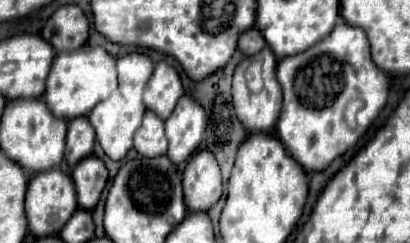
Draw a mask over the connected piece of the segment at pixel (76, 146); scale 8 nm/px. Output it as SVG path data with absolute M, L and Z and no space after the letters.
M75 118L75 122L67 122L67 146L65 146L65 162L73 168L77 162L93 154L95 130L87 118Z

